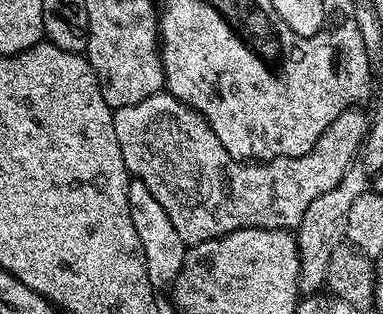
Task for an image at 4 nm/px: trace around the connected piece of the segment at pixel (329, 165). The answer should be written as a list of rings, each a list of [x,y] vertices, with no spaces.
[[[158,93],[147,97],[139,105],[118,107],[113,113],[115,141],[123,153],[125,167],[133,179],[142,179],[149,186],[155,201],[167,209],[175,233],[183,237],[186,245],[202,243],[244,227],[267,229],[295,229],[307,207],[323,193],[339,185],[345,171],[354,166],[355,156],[360,152],[364,139],[364,124],[349,121],[350,116],[339,116],[319,137],[319,141],[306,155],[294,159],[270,159],[268,161],[242,161],[233,159],[223,149],[219,137],[211,125],[195,109],[181,103],[174,95]]]

